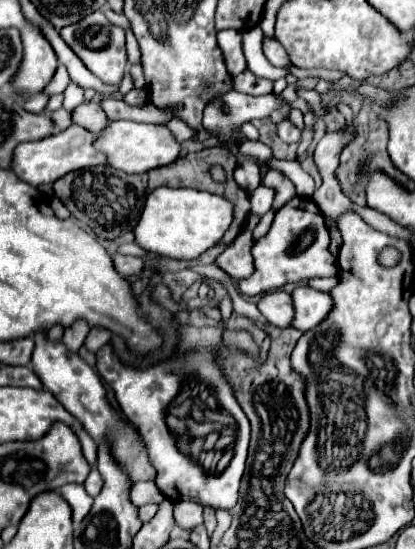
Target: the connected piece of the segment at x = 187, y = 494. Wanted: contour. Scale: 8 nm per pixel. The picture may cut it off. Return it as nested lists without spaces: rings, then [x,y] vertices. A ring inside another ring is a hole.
[[[225,319],[221,327],[181,327],[181,349],[183,355],[165,363],[159,363],[149,369],[131,369],[123,367],[111,353],[111,347],[105,345],[101,351],[97,351],[97,371],[105,379],[105,383],[115,391],[115,399],[127,419],[141,429],[145,437],[145,445],[149,449],[149,457],[153,461],[153,467],[157,471],[155,485],[161,489],[161,493],[171,499],[173,489],[177,491],[179,499],[195,501],[201,507],[211,509],[231,509],[237,503],[237,491],[239,481],[245,469],[247,459],[247,445],[249,445],[249,421],[237,401],[233,401],[233,391],[229,389],[225,377],[217,369],[211,347],[219,345],[225,329]],[[215,341],[215,343],[213,343]],[[193,343],[193,345],[191,345]],[[197,399],[211,399],[221,405],[221,409],[231,411],[231,417],[237,421],[237,435],[235,435],[235,447],[233,447],[233,459],[231,459],[231,475],[229,477],[207,477],[203,467],[193,463],[189,457],[185,457],[177,441],[167,425],[167,415],[173,411],[181,411],[181,403],[197,403]]]

